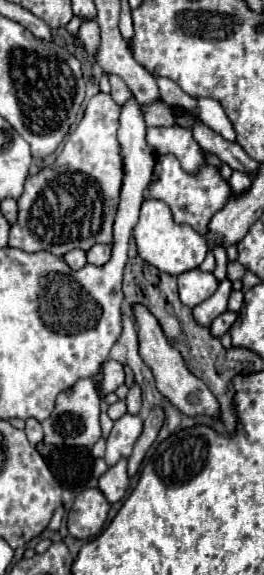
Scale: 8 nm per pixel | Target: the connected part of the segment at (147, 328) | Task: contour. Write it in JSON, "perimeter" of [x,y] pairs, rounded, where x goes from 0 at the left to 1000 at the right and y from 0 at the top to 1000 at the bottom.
{"perimeter":[[[511,529],[504,532],[504,550],[511,550],[511,567],[519,567],[519,584],[527,584],[527,616],[534,616],[542,630],[580,643],[595,678],[625,692],[640,692],[640,699],[655,706],[670,706],[693,720],[716,720],[716,723],[739,723],[739,720],[822,723],[830,720],[830,703],[822,703],[814,689],[799,685],[799,678],[777,671],[769,661],[754,661],[746,654],[731,654],[716,647],[686,612],[670,612],[640,598],[640,591],[625,588],[617,574],[610,574],[602,557],[564,543],[564,536],[549,536],[542,529]]]}

